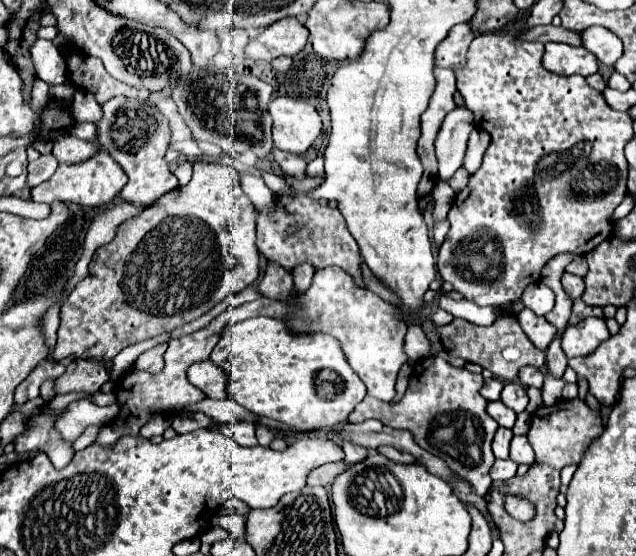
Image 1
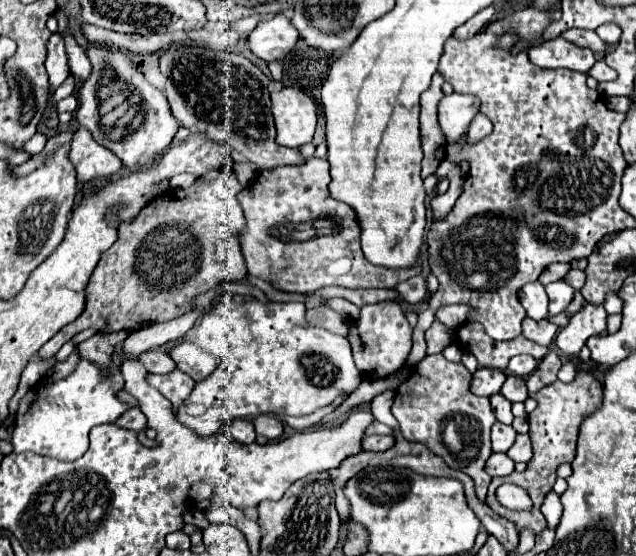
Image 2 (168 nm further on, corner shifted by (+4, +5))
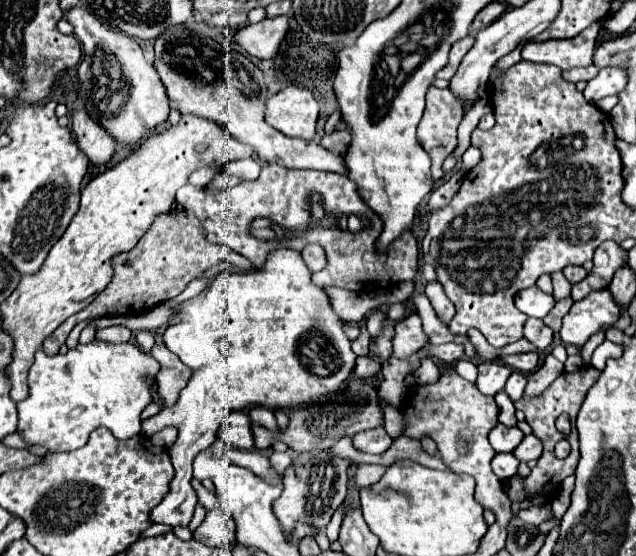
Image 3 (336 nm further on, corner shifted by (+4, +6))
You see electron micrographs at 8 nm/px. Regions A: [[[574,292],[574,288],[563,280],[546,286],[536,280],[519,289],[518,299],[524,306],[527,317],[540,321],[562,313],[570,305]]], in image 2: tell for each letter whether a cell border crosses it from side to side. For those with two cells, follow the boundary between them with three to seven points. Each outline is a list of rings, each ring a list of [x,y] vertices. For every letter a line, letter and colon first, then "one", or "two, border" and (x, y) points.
A: two, border (545, 286), (544, 289), (548, 298), (547, 317)

